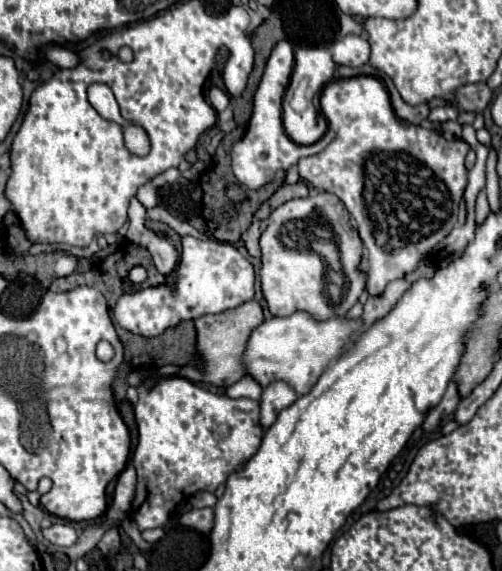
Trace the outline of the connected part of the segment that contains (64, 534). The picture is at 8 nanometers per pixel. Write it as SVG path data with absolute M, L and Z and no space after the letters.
M54 523L52 527L42 529L42 533L50 543L54 543L58 547L70 547L78 539L78 533L70 523Z

